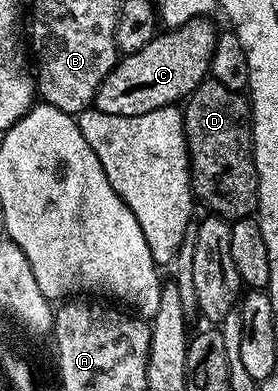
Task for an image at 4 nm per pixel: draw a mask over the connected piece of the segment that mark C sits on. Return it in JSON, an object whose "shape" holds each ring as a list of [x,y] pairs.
{"shape":[[[206,16],[193,18],[191,22],[169,28],[168,33],[160,32],[141,51],[128,53],[116,61],[115,66],[105,75],[101,87],[97,87],[93,107],[105,115],[145,115],[149,111],[157,111],[166,105],[182,102],[208,76],[211,67],[211,56],[215,50],[217,28],[213,20]]]}

